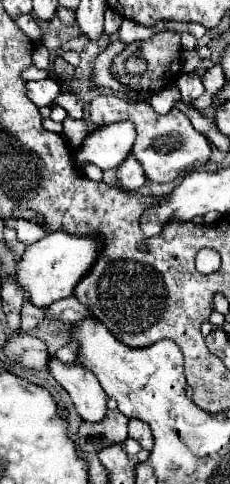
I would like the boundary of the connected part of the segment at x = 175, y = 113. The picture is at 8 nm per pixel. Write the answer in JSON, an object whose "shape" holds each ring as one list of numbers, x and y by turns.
{"shape":[[100,94,90,104,90,118,96,126,106,126,120,120,130,120,136,126,136,142,132,154,140,160,146,178,152,182,174,182,184,172,200,170,210,158,210,142,198,130,192,128,190,120,178,108,172,108,168,114,158,114,146,102,128,102,112,94]]}

